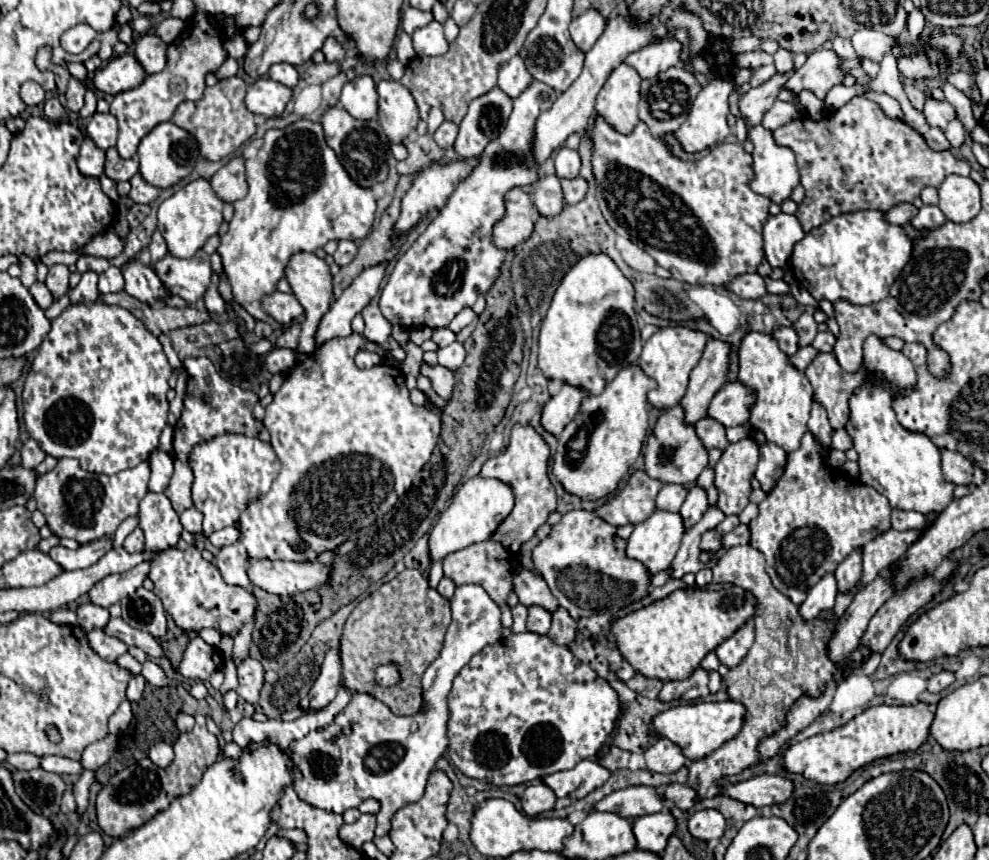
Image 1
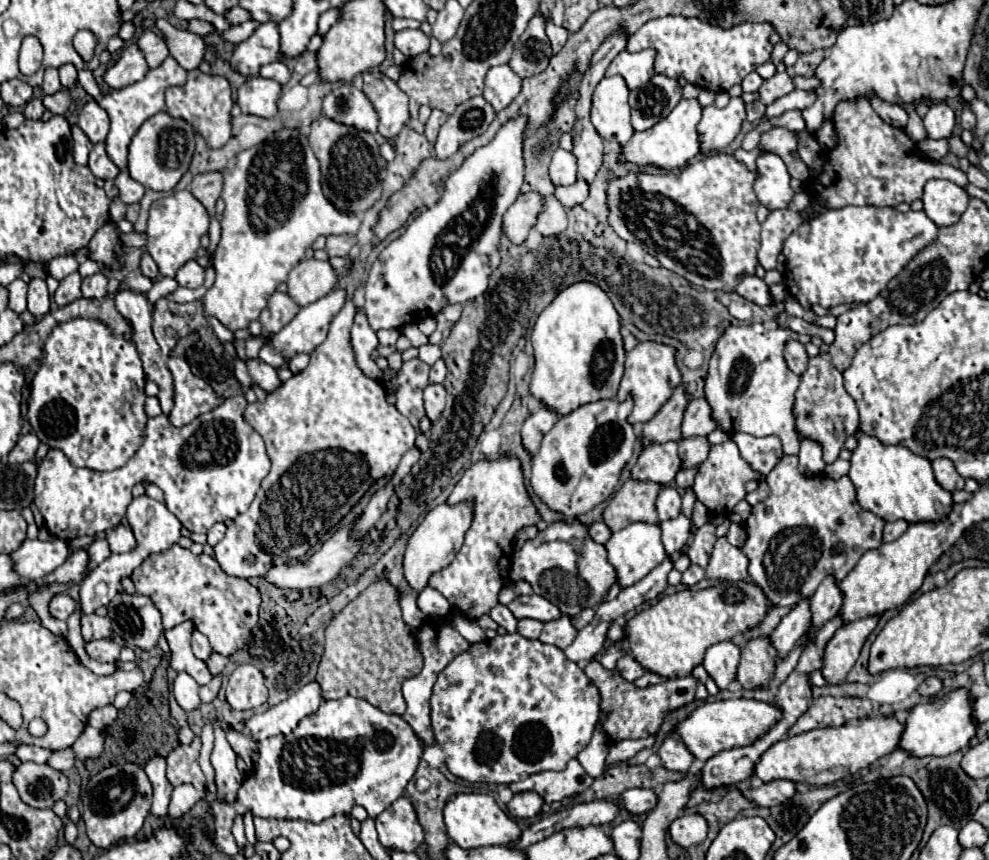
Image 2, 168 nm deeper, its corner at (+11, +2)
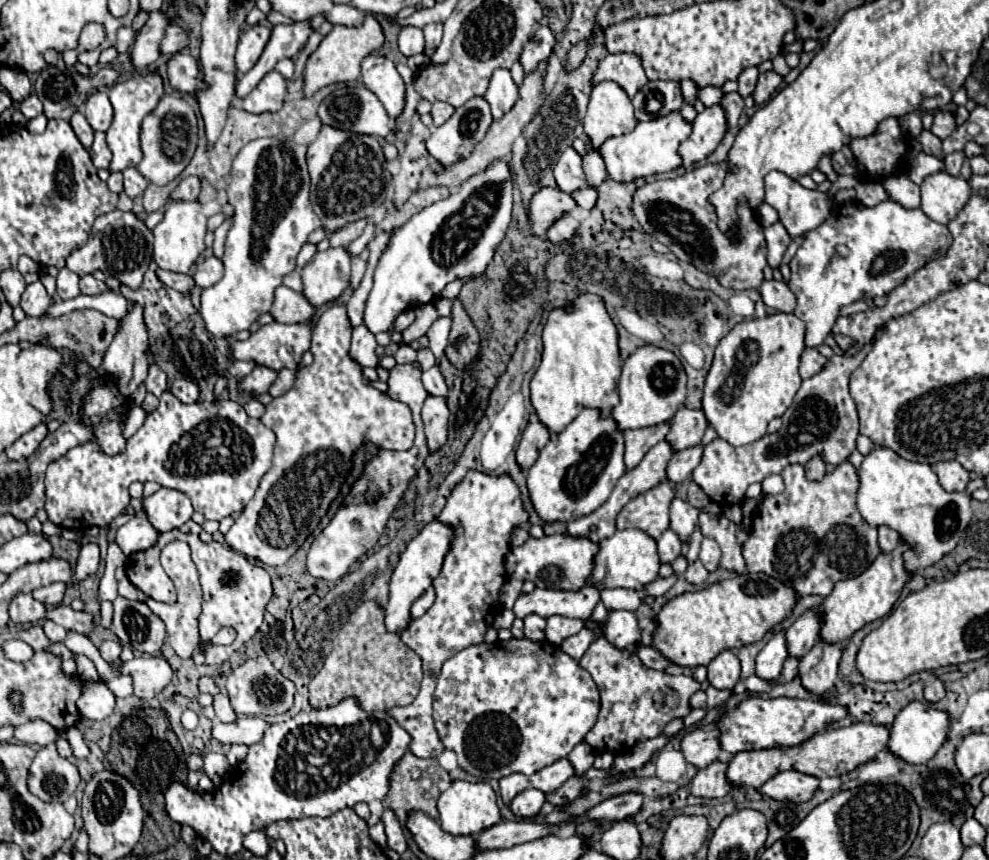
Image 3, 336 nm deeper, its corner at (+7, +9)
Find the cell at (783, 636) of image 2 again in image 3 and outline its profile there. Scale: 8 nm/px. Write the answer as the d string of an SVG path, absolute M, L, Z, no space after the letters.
M775 632L767 646L755 658L755 674L761 680L779 680L783 672L783 662L787 660L787 646L785 646L785 632Z

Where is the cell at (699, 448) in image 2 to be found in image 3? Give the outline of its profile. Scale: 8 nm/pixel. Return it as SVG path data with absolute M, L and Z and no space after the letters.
M693 446L687 450L675 452L669 466L667 466L667 480L675 482L675 484L687 480L691 476L693 468L699 464L701 452L703 452L703 446Z

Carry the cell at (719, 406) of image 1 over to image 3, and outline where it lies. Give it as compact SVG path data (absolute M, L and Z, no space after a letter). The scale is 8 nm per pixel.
M681 406L681 410L677 410L677 414L671 420L671 428L669 434L665 436L665 442L669 442L673 452L697 446L701 444L705 428L707 420L701 410L689 410Z

